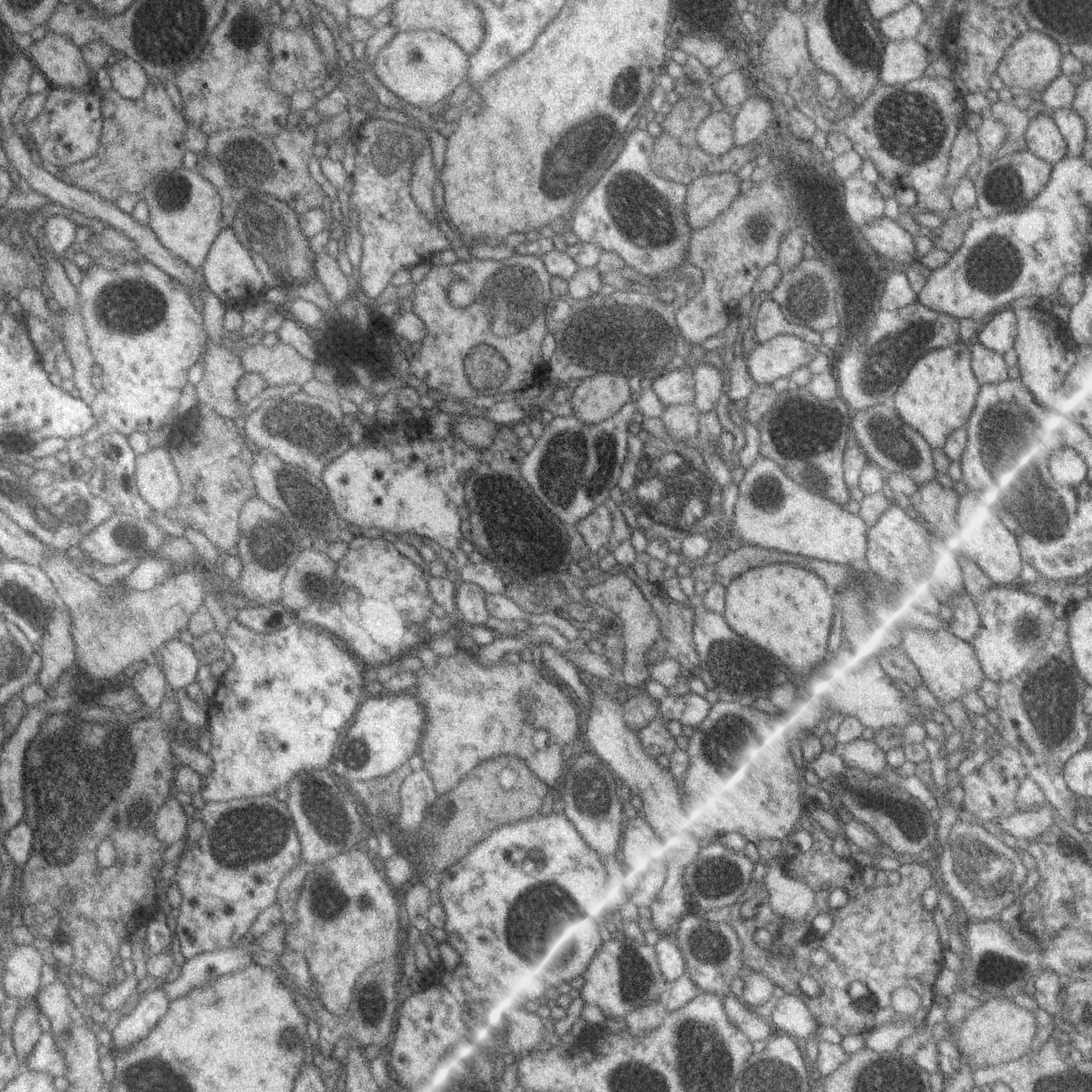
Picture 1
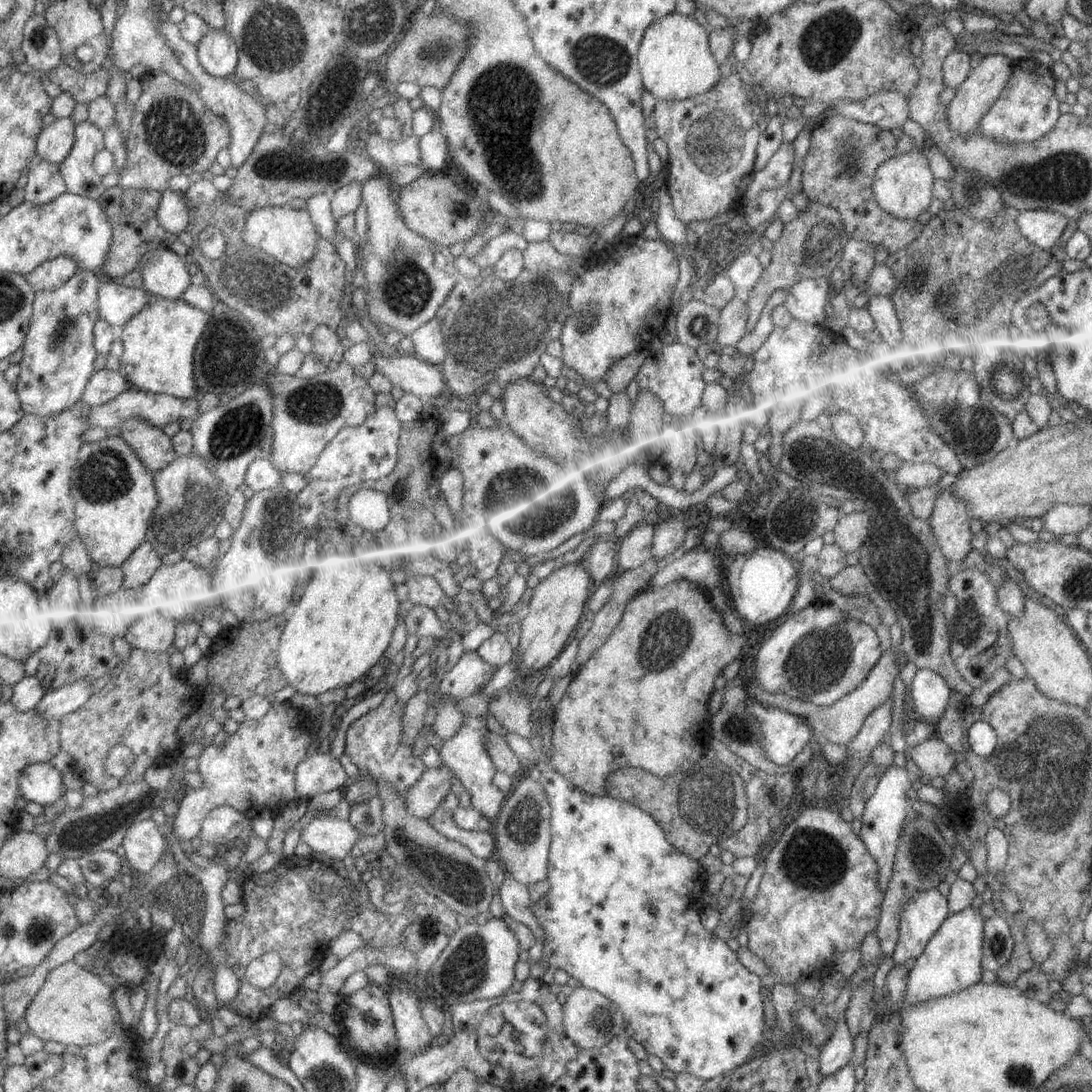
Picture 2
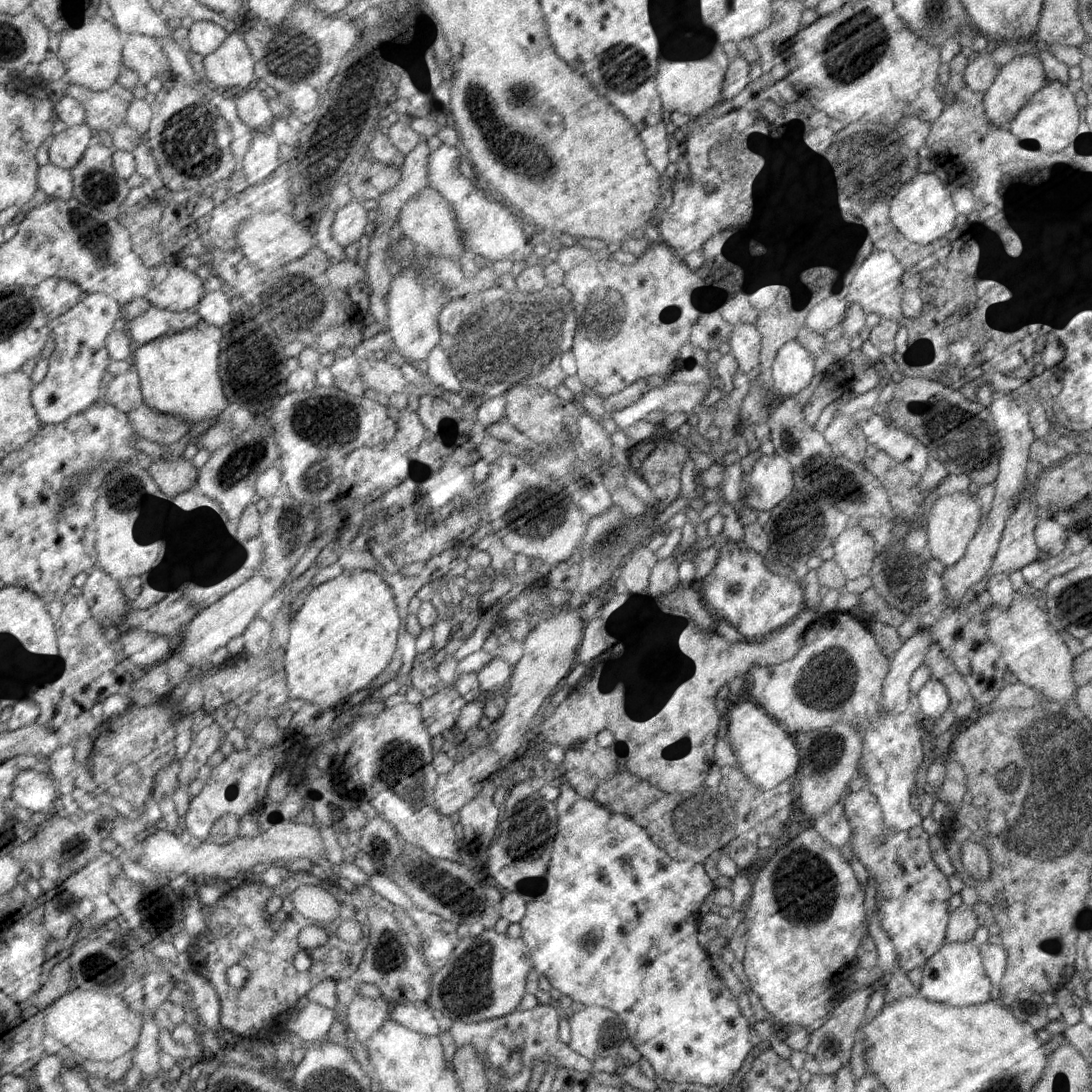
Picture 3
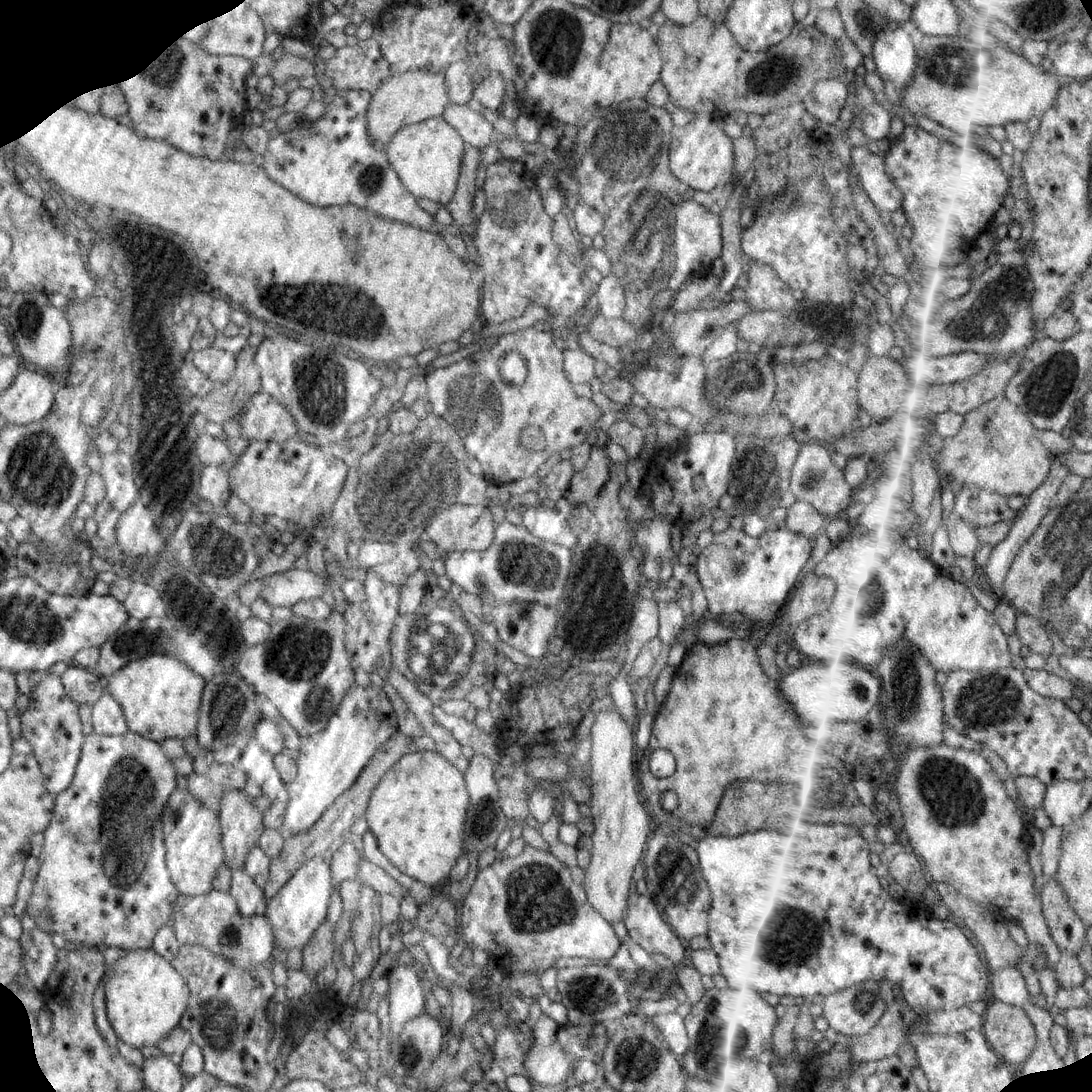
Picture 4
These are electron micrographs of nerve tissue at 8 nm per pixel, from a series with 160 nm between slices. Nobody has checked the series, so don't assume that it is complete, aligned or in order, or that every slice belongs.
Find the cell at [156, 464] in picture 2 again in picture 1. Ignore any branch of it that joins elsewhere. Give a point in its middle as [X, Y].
[931, 502]

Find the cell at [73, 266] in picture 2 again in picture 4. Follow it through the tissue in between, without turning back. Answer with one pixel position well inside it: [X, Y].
[0, 684]

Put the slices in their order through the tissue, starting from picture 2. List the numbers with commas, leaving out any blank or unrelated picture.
2, 3, 4, 1

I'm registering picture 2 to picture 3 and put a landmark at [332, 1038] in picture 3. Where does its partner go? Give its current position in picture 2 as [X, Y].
[333, 1023]

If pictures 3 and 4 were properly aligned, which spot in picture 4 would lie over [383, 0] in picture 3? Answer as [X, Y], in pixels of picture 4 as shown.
[128, 256]

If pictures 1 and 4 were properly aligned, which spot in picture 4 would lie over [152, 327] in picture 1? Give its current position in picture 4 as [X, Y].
[793, 231]

